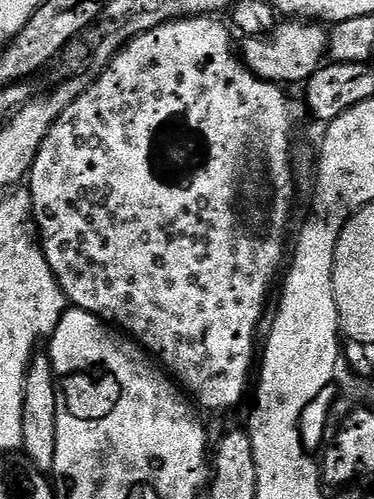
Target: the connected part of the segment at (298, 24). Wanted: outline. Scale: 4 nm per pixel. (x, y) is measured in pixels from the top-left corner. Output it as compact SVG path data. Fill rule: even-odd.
M292 18L281 23L271 38L249 36L243 42L242 59L250 71L273 84L303 85L325 63L330 52L330 32L323 23L309 22L304 18Z

